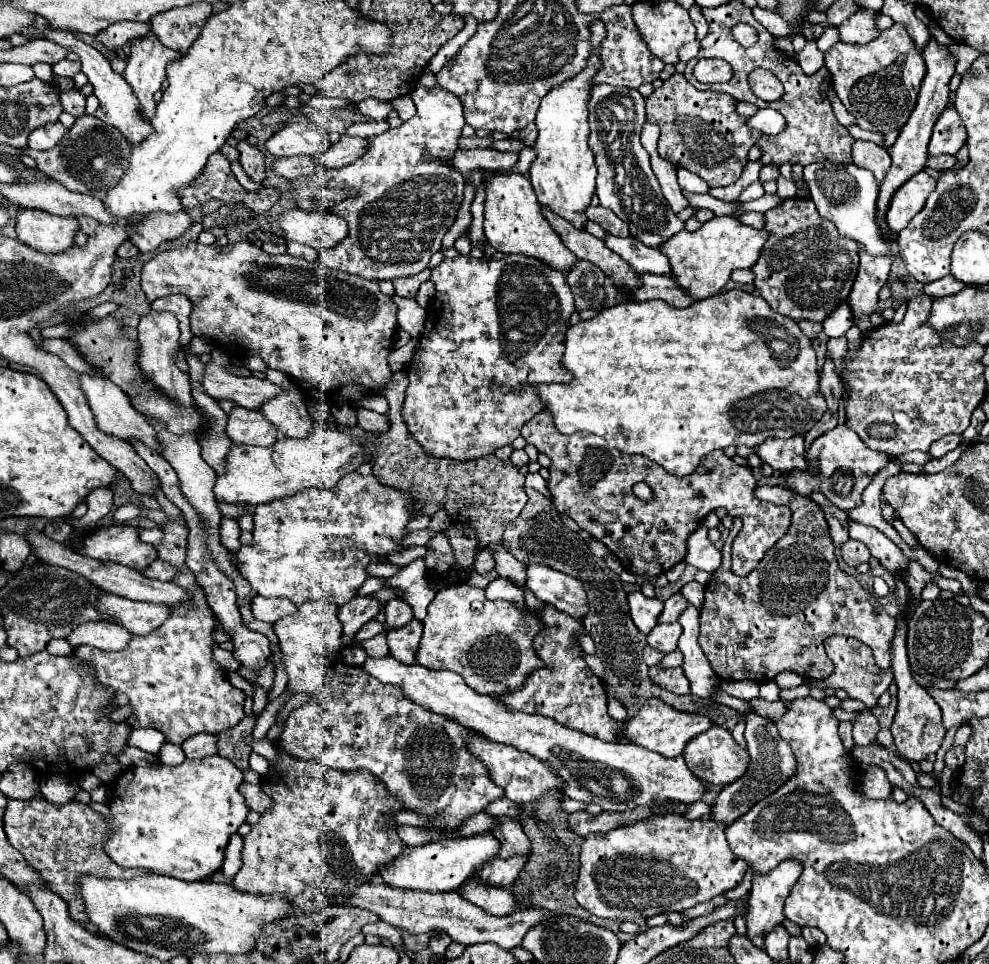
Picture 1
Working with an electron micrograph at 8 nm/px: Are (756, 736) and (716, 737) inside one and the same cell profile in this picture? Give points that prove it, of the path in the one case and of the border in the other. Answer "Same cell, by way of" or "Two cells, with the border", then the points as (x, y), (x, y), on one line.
Two cells, with the border (743, 776), (743, 774), (746, 774), (747, 768), (750, 766), (750, 756), (746, 749)

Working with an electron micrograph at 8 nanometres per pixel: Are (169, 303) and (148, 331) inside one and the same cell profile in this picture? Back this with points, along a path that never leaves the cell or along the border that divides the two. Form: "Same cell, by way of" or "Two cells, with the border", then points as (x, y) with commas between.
Two cells, with the border (152, 309), (156, 311), (156, 313), (173, 313), (176, 316), (176, 321), (178, 321), (178, 327), (180, 330), (180, 345), (182, 347)

